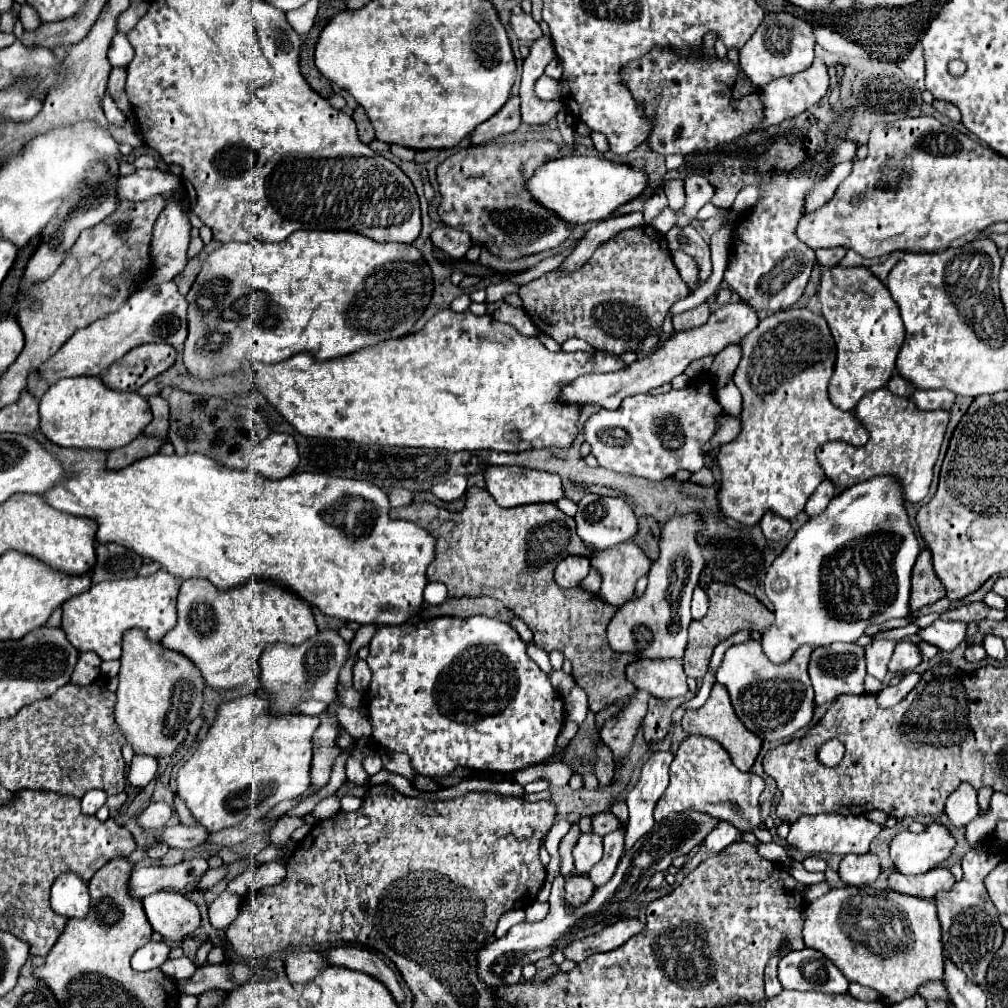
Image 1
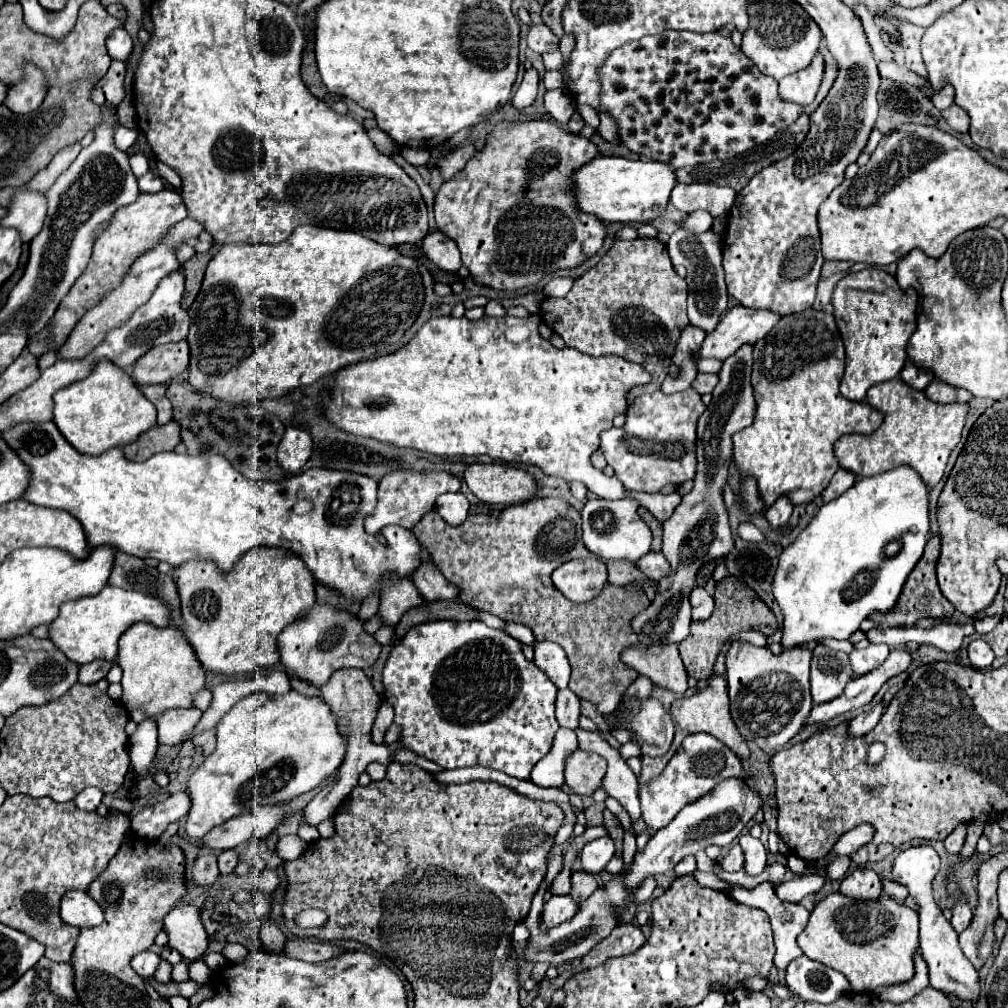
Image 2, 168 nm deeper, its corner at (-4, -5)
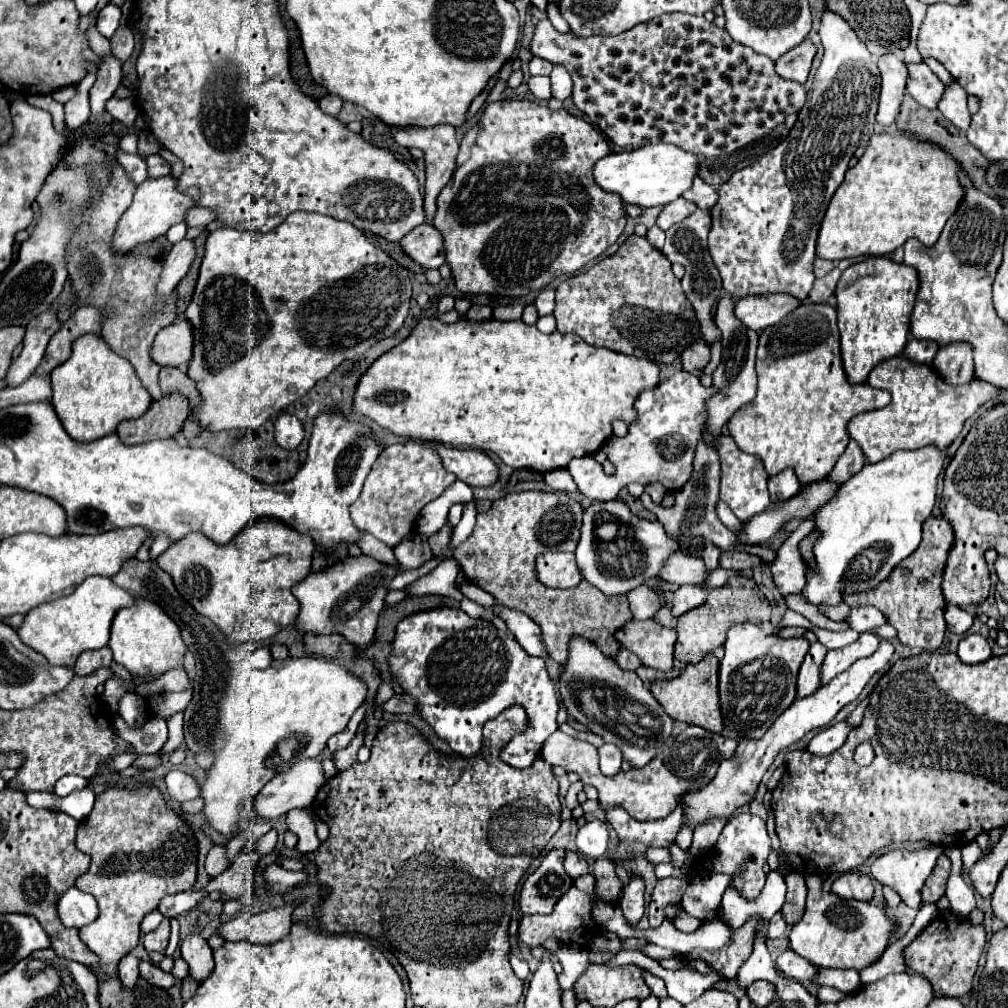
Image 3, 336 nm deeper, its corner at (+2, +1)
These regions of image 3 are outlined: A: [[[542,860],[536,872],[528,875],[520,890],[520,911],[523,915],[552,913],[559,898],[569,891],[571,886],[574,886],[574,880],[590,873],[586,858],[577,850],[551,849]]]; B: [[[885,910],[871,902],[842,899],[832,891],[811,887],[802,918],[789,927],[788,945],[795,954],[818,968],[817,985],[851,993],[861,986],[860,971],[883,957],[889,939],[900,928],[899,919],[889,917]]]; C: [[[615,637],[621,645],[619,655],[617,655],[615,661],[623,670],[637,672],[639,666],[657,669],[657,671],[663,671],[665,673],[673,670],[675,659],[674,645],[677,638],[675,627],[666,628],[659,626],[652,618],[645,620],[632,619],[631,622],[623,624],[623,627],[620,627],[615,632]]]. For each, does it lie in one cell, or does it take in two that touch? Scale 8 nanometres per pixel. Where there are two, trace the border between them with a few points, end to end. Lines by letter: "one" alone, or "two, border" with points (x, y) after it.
A: two, border (566, 851), (563, 856), (563, 867), (564, 871), (573, 880)
B: two, border (818, 968), (850, 968), (859, 972)
C: two, border (621, 648), (630, 650), (642, 665)

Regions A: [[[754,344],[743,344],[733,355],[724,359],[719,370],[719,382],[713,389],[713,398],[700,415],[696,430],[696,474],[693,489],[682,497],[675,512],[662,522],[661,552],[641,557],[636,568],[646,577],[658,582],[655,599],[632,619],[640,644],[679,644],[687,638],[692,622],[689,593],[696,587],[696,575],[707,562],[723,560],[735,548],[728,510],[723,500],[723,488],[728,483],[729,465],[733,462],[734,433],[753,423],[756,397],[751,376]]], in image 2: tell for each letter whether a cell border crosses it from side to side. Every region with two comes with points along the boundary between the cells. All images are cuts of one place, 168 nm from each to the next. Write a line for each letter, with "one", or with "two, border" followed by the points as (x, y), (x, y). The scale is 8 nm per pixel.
A: two, border (662, 551), (670, 565), (671, 571), (658, 582)

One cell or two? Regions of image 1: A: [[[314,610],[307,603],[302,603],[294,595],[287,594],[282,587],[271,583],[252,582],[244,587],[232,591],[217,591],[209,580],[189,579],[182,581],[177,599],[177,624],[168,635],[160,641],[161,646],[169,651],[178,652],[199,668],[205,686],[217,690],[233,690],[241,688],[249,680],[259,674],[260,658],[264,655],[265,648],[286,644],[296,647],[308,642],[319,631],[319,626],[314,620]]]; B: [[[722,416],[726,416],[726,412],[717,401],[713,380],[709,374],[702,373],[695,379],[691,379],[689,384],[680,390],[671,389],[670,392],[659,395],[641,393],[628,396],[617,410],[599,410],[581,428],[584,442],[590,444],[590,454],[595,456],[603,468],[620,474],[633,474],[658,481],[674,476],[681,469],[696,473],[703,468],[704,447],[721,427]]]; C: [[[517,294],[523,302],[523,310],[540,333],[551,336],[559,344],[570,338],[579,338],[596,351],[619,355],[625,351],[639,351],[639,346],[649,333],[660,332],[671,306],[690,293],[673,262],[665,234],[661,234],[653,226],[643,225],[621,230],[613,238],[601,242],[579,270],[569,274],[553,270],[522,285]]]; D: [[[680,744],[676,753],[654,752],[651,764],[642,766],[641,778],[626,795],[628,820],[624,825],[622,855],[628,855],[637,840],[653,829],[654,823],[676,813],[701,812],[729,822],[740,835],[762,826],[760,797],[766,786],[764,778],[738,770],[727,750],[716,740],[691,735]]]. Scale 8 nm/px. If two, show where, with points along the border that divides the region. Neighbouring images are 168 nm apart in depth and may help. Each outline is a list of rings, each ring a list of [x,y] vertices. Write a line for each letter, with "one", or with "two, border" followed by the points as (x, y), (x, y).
A: one
B: one
C: one
D: two, border (675, 753), (668, 768), (669, 781), (653, 808), (653, 818), (656, 821)

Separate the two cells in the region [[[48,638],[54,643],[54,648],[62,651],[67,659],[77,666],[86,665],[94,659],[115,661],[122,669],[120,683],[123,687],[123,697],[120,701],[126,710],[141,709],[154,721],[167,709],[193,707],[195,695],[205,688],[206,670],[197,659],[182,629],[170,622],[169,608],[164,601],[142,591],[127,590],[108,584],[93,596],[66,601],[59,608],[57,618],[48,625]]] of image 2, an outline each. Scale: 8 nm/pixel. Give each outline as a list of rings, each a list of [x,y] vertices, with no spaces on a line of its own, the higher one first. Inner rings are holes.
[[[108,584],[93,596],[80,597],[62,604],[57,618],[48,625],[48,638],[54,643],[54,648],[62,651],[67,659],[77,666],[86,665],[94,659],[115,661],[121,635],[138,621],[165,627],[171,624],[169,608],[164,601],[142,591],[127,590]]]
[[[138,621],[133,623],[118,642],[117,658],[115,660],[119,668],[122,669],[121,687],[123,687],[123,697],[121,700],[126,710],[141,709],[148,714],[148,718],[156,721],[157,716],[167,711],[167,709],[182,709],[194,706],[194,697],[198,691],[205,688],[206,670],[201,665],[195,651],[191,648],[191,643],[185,637],[181,628],[174,624],[165,627],[156,627],[153,623]]]

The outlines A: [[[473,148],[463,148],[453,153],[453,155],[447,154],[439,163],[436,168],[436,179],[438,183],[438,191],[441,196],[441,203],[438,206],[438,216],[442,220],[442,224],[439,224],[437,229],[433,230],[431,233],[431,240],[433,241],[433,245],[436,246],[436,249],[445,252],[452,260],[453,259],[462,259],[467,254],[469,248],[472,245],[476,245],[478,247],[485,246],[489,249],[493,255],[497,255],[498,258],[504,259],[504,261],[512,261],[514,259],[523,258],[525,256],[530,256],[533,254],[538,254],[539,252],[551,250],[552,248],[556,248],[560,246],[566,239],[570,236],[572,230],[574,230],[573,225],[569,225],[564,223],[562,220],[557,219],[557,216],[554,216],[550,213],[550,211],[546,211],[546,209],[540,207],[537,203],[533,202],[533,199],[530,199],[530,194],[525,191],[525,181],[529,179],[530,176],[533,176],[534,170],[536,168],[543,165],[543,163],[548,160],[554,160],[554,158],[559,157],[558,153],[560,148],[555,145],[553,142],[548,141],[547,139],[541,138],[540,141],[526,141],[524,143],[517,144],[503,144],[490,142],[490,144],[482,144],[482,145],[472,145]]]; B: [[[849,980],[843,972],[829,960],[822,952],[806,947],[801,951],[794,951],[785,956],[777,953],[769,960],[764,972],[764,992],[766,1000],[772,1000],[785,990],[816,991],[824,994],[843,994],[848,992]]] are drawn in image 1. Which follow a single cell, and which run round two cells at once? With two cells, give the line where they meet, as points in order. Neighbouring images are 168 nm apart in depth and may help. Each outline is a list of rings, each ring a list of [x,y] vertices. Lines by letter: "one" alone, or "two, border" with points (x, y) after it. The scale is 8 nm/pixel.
A: two, border (442, 224), (464, 230), (470, 236), (472, 244)
B: two, border (781, 956), (777, 964), (776, 977), (783, 988)

